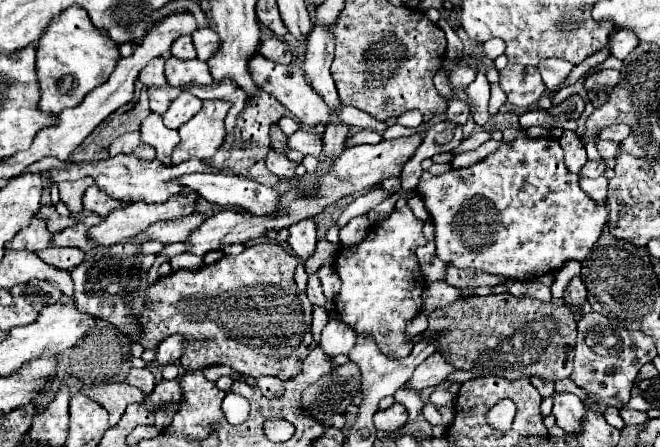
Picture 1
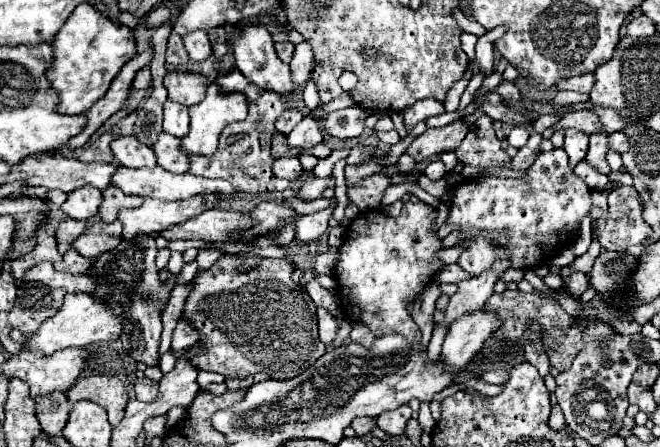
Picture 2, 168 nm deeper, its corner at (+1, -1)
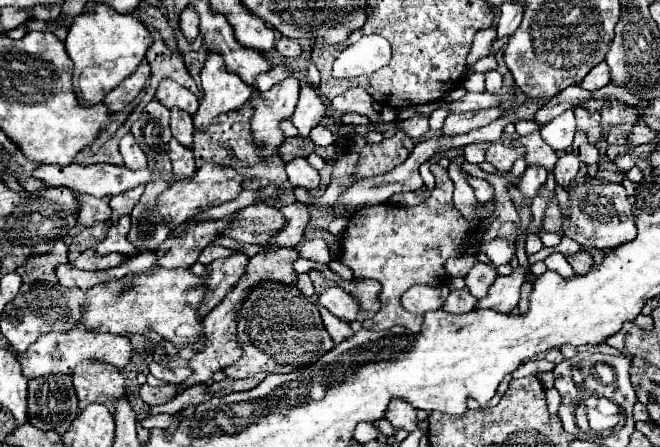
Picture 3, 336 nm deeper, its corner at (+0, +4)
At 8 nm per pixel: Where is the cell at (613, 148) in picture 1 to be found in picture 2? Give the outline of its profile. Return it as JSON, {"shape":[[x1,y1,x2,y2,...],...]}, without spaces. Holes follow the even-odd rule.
{"shape":[[623,130,609,134,609,144,611,144,611,150,617,150,617,152,621,152,621,154,631,148,631,146,629,146,629,138,627,138,627,134,625,134]]}

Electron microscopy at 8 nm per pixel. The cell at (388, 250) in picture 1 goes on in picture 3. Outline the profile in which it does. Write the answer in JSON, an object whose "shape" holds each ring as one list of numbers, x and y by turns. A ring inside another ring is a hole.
{"shape":[[432,164,430,167,432,174,435,177,434,191,430,193,430,197,420,203,420,205,414,205,414,207,396,207,392,203,380,203,380,205,364,205,360,207,352,217,350,217,350,223,348,223,348,229,344,231,342,235,342,257,340,257,340,263,344,263,346,267,352,269,354,277,356,279,376,279,382,283,382,293,380,293,380,311,372,317,372,319,366,319,362,325,366,329,372,329,372,331,382,331,382,329,390,329,392,325,402,325,410,331,420,331,420,325,422,325,422,317,418,315,412,315,408,311,402,309,400,305,400,295,416,285,416,283,422,283,422,285,440,285,442,281,446,281,446,271,444,271,444,263,448,257,456,257,460,255,458,247,462,243,462,239,466,237,466,233,474,227,478,227,480,219,488,217,488,213,494,209,494,199,490,199,486,203,486,207,478,207,476,209,476,215,474,215,474,223,468,223,456,209,454,209,454,203,452,203,452,181,448,177,447,169,442,168,438,164]]}

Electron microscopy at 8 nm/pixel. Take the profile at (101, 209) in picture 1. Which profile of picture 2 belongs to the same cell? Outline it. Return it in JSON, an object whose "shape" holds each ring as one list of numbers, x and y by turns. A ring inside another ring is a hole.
{"shape":[[105,188,103,190,103,204,99,208,99,216,103,222,113,222,117,220,117,214,123,210,123,208,137,208,141,206,143,198,141,196,125,196,119,188]]}

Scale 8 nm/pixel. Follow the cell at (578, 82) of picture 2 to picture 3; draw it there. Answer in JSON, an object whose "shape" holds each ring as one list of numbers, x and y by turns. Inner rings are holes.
{"shape":[[602,61,602,63,598,63,598,65,584,77,584,81,580,83,580,87,588,89,588,91,594,91,594,89,600,89,600,87,604,87,604,85,608,85,608,83,610,83,610,71,608,71,608,65]]}

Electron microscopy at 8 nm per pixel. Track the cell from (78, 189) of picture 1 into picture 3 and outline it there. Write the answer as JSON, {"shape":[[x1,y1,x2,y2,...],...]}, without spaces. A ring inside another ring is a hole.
{"shape":[[74,193,76,203,80,205,78,221,84,227,90,227,94,221,108,221,110,219,110,197,90,197,84,193]]}

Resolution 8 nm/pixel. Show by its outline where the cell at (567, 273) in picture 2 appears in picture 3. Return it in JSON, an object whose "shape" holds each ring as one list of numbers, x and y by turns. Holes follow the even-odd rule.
{"shape":[[580,251,580,253,576,253,576,255,568,255,566,259,568,259,568,263,572,265,572,269,574,269,576,275,584,275,586,269,592,267,592,255,590,255,588,251]]}

